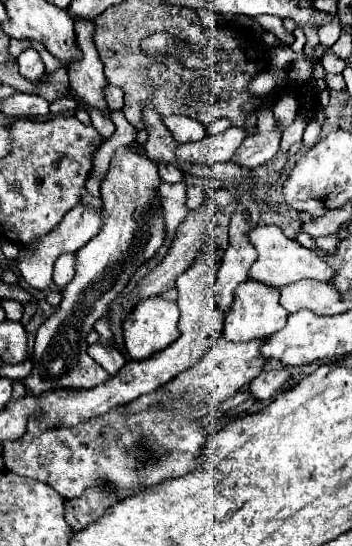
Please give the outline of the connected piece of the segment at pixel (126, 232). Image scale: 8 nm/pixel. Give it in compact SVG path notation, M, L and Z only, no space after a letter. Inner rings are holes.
M120 147L110 165L106 179L102 181L104 221L100 233L76 251L76 275L62 291L62 301L56 313L52 313L38 329L32 353L32 373L22 379L30 395L66 387L88 389L110 379L110 375L86 355L86 337L94 329L94 321L108 311L108 305L124 291L138 267L152 259L164 243L164 221L156 213L160 207L160 199L156 195L160 185L156 161L150 161L146 155L138 155L132 147Z

